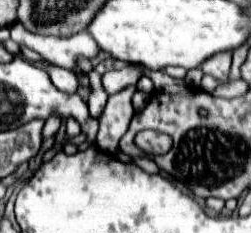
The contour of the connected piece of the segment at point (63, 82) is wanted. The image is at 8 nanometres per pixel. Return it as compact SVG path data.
M47 67L49 69L49 77L53 79L53 85L57 89L63 89L65 93L75 93L79 87L77 75L73 71L61 69L61 67Z

